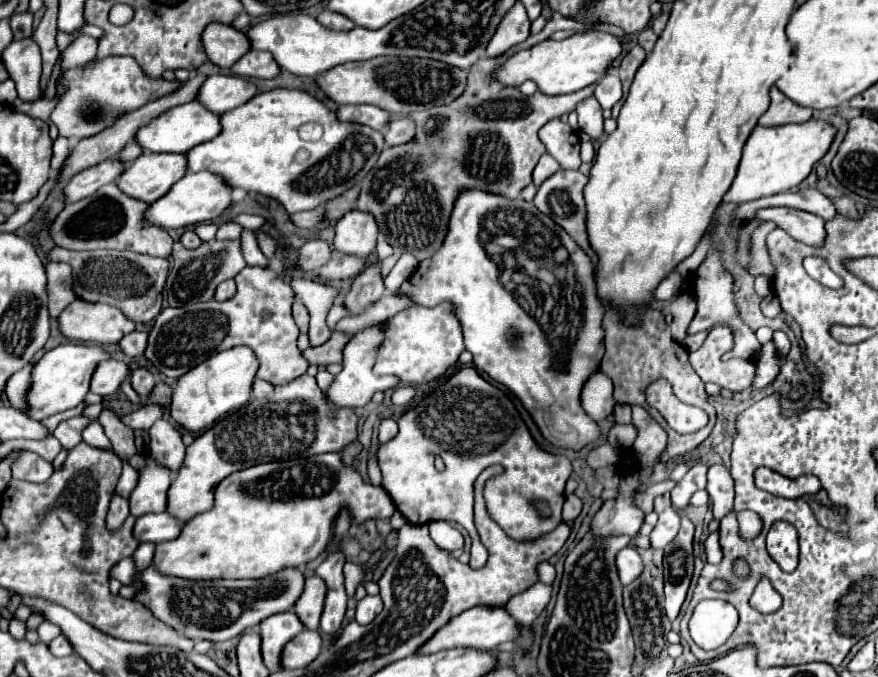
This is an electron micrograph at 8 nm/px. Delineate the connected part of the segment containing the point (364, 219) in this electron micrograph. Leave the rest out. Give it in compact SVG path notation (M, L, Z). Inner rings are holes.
M353 210L335 226L335 250L355 258L367 258L375 250L377 224L371 214Z

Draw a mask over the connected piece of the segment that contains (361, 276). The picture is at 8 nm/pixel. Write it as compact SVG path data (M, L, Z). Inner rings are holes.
M373 262L355 276L351 290L345 294L343 302L351 314L361 314L367 306L375 304L383 294L385 286L381 276L381 262Z

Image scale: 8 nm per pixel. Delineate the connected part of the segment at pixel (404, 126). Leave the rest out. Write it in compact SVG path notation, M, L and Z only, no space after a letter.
M407 118L401 120L393 120L389 124L389 130L385 132L385 144L387 146L401 146L407 144L409 140L413 140L415 136L415 124Z

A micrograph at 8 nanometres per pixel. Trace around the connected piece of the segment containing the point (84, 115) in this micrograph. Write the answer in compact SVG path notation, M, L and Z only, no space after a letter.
M107 56L103 60L91 60L83 66L63 70L59 82L65 92L51 114L51 122L57 126L61 136L77 140L103 132L107 126L113 126L113 122L117 122L117 118L123 114L137 110L151 100L163 98L183 86L179 80L147 78L147 74L143 74L131 56Z

